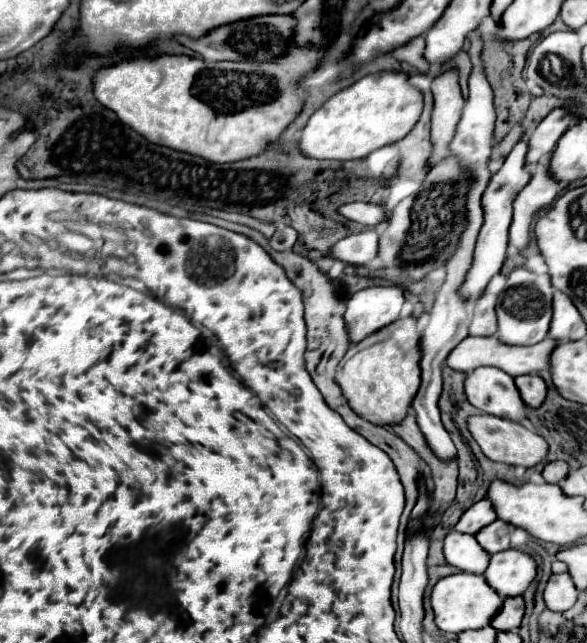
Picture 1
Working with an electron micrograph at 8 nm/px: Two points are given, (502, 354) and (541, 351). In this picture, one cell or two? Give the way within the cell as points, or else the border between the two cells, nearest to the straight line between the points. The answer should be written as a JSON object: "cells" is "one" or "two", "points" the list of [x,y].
{"cells":"one","points":[[522,358]]}

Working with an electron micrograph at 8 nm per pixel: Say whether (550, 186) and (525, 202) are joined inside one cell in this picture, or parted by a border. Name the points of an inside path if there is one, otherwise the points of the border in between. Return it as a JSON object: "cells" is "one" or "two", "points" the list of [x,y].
{"cells":"one","points":[[539,196]]}

